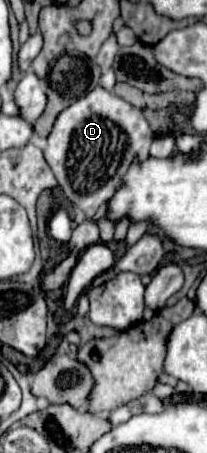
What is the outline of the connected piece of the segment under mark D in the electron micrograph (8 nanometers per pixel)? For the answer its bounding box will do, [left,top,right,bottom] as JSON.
[45,87,155,291]

